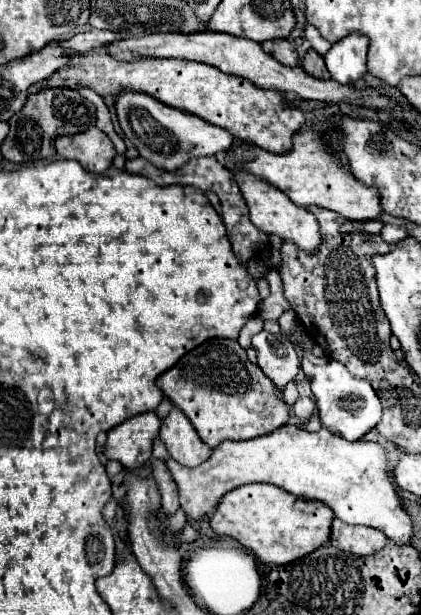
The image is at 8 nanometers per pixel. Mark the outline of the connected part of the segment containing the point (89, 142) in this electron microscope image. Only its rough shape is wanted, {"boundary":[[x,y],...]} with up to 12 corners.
{"boundary":[[100,128],[58,136],[62,158],[102,174],[116,150]]}

